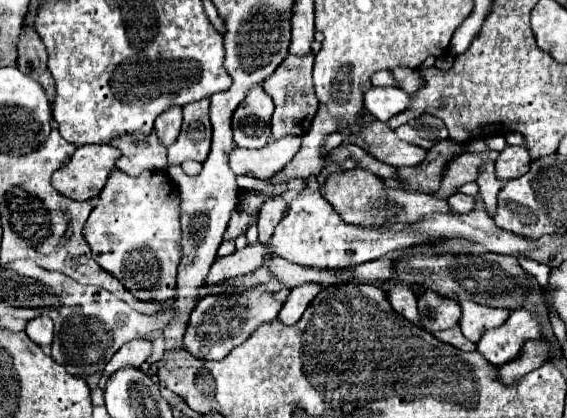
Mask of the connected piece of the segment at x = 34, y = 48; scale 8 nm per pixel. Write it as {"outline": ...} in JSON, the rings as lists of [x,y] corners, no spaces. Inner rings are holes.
{"outline":[[[24,27],[24,33],[18,41],[18,63],[16,63],[16,67],[22,73],[26,73],[28,77],[36,79],[44,87],[46,97],[52,105],[52,97],[56,97],[56,89],[52,85],[52,75],[48,73],[46,59],[48,59],[48,53],[46,53],[44,43],[40,41],[38,33],[32,27]]]}

